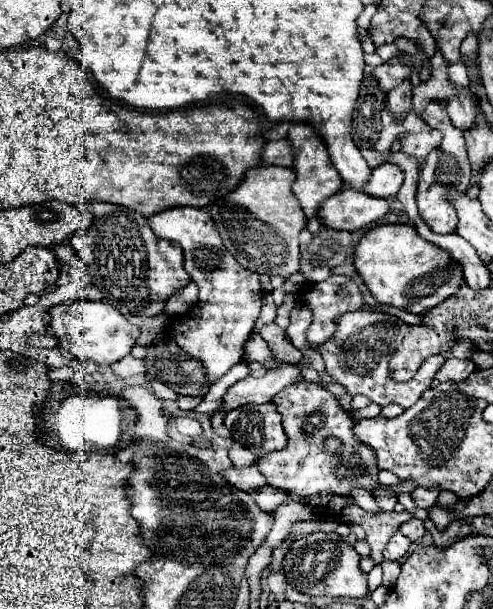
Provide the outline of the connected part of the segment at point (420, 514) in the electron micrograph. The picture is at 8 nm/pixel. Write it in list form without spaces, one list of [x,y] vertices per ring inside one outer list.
[[[400,494],[400,502],[406,506],[406,510],[413,514],[415,518],[420,518],[420,520],[428,518],[428,512],[418,508],[416,504],[414,504],[414,500],[410,498],[410,494]]]

